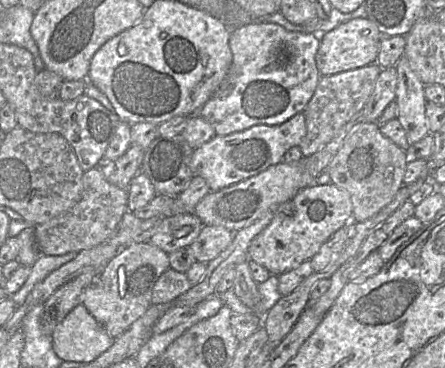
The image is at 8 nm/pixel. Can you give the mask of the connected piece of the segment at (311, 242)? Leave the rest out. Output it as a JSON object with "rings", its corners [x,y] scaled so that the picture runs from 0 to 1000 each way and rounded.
{"rings":[[[746,497],[699,503],[679,514],[652,563],[625,582],[562,658],[557,707],[627,750],[697,709],[721,668],[760,625],[793,611],[793,557],[787,527]]]}

